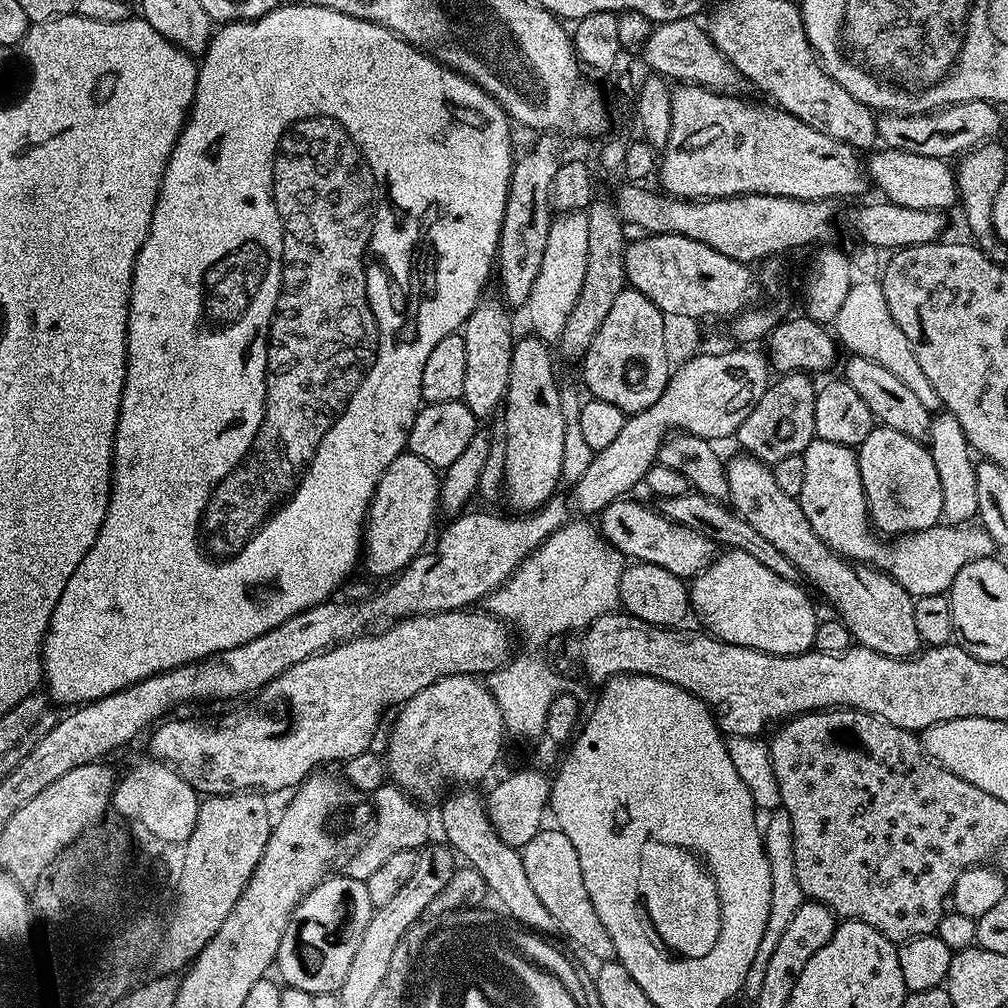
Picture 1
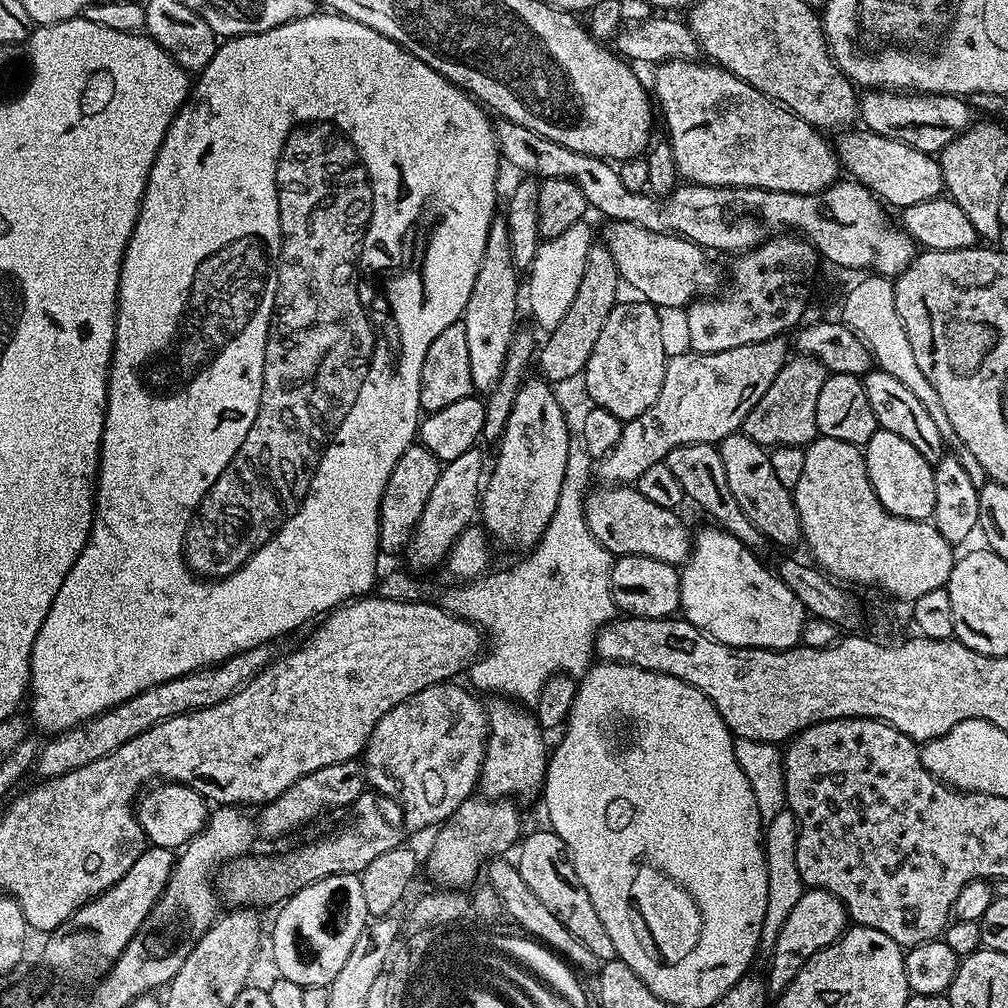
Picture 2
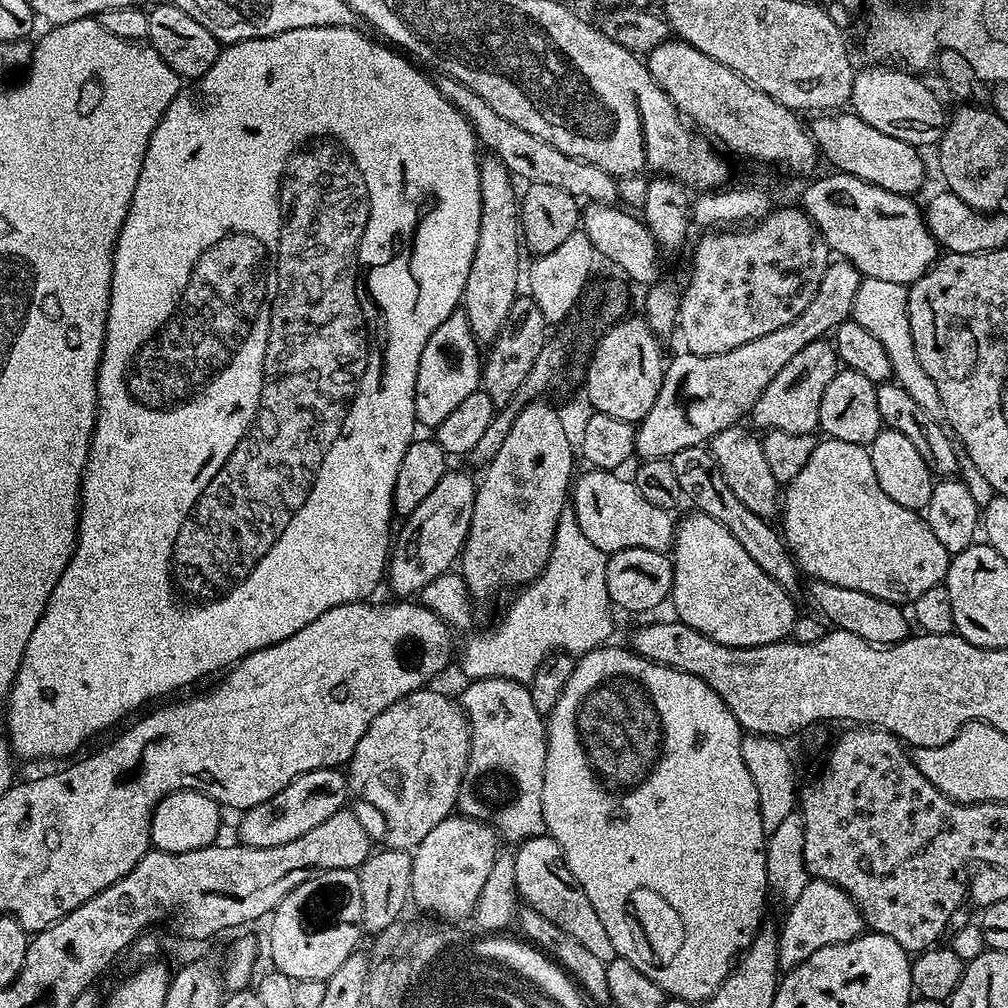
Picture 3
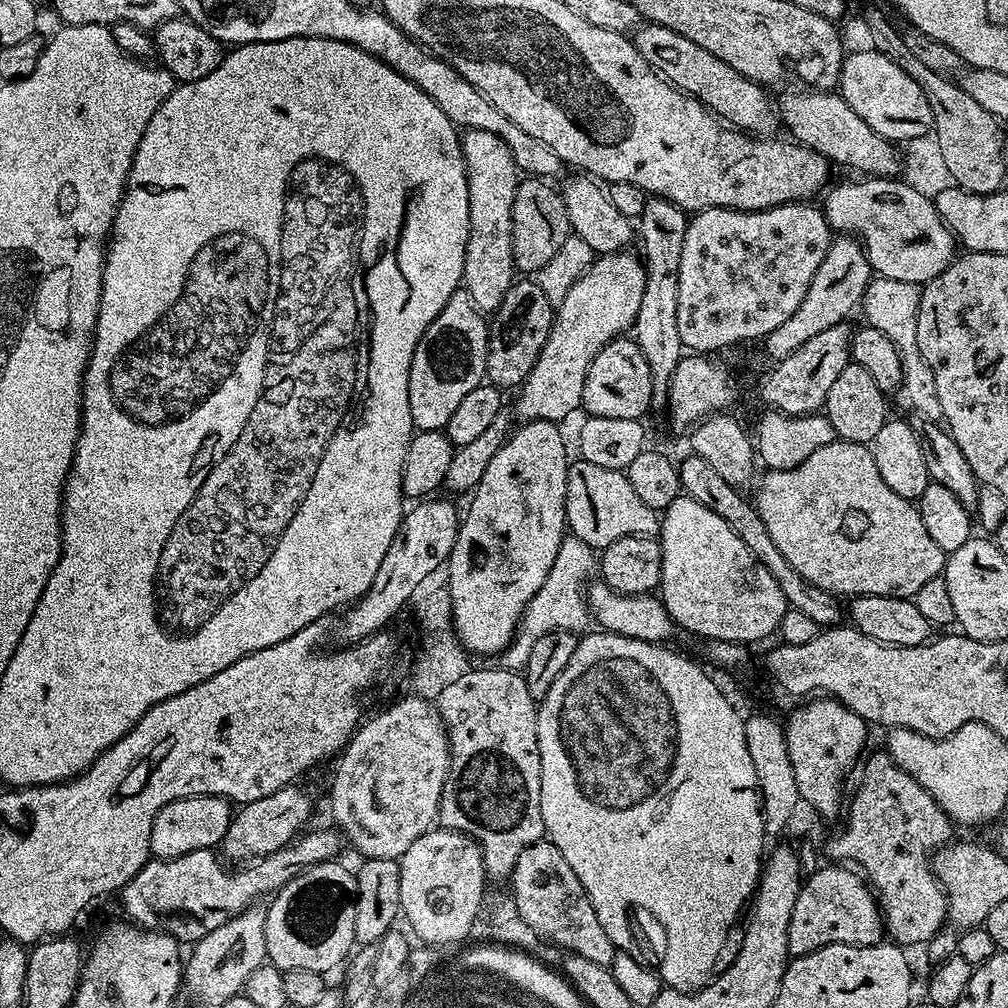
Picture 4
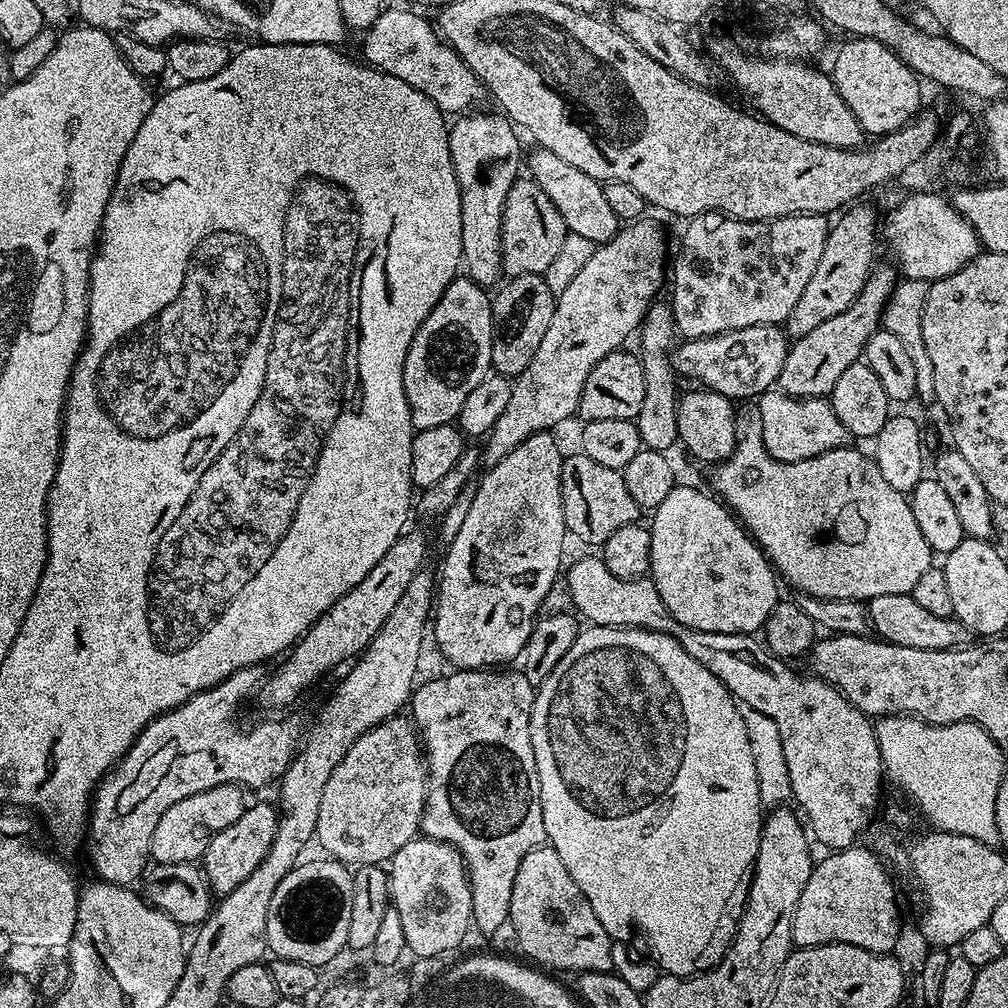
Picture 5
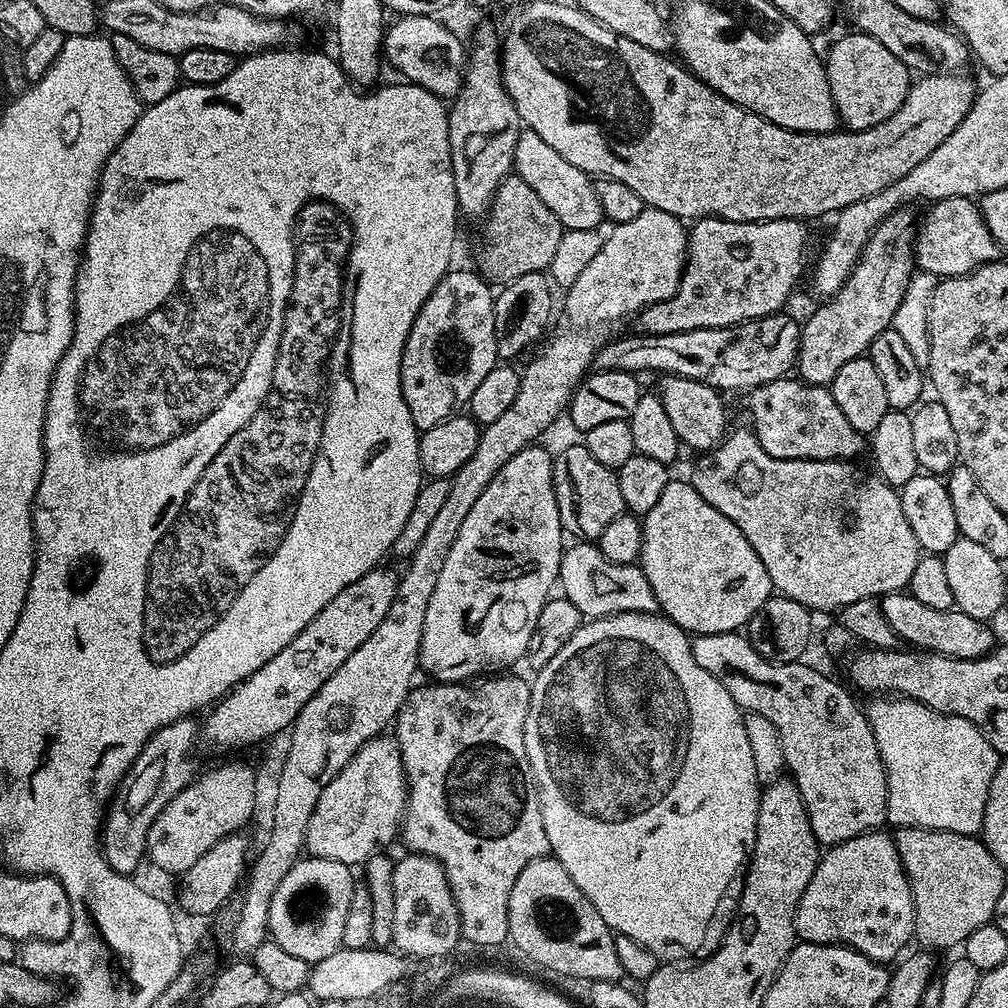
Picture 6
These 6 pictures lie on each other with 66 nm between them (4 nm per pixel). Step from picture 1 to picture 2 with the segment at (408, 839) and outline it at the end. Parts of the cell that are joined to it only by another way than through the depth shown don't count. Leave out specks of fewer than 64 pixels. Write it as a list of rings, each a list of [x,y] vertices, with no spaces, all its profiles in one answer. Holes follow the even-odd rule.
[[[387,798],[375,799],[365,799],[359,805],[360,813],[353,824],[342,825],[340,832],[326,837],[325,840],[314,841],[309,848],[296,848],[285,856],[247,854],[229,860],[218,874],[219,899],[223,903],[225,900],[228,906],[276,906],[287,900],[299,888],[318,882],[322,878],[330,878],[334,874],[355,876],[364,872],[366,866],[370,866],[370,862],[378,858],[378,854],[386,854],[386,850],[394,850],[402,844],[402,813],[399,804]]]

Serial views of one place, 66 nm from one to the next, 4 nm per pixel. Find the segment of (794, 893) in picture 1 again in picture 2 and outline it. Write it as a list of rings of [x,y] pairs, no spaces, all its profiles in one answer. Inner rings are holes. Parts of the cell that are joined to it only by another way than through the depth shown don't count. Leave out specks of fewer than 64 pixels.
[[[787,808],[776,814],[774,819],[767,823],[764,830],[762,843],[764,845],[764,857],[767,859],[767,908],[757,948],[759,957],[764,960],[771,956],[783,923],[786,922],[786,918],[790,916],[790,912],[794,910],[794,906],[798,904],[800,897],[806,890],[806,886],[798,874],[798,836],[796,815]]]

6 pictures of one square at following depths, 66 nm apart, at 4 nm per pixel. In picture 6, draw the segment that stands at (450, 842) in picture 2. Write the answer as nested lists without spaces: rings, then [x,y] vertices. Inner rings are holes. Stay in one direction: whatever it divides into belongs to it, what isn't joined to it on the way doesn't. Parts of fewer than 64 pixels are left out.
[[[404,854],[401,860],[397,859],[394,863],[394,926],[392,927],[392,942],[391,947],[397,953],[403,954],[405,957],[413,958],[417,956],[420,960],[432,960],[435,956],[448,956],[456,948],[456,943],[461,943],[462,937],[460,934],[460,915],[456,909],[456,903],[452,897],[452,891],[448,885],[448,879],[443,868],[436,861],[431,860],[429,856],[418,856],[415,854]]]

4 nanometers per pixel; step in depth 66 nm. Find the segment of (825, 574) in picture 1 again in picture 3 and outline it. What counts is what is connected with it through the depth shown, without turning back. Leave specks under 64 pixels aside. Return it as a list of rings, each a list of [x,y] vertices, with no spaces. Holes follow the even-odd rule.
[[[744,426],[722,430],[712,437],[710,451],[726,478],[726,486],[730,486],[735,496],[747,508],[754,510],[754,514],[758,514],[763,520],[772,520],[782,508],[782,488],[778,483],[777,473],[772,471],[770,462],[766,462],[761,437],[756,437],[757,433],[752,432],[747,432]]]

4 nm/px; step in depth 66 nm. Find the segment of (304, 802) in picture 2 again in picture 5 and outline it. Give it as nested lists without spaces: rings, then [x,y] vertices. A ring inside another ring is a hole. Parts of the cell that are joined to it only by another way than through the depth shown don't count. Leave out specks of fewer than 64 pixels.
[[[256,804],[245,807],[243,814],[231,826],[226,826],[218,834],[210,838],[202,857],[202,871],[205,880],[208,881],[208,887],[217,897],[223,898],[229,896],[266,858],[270,850],[270,842],[274,842],[276,833],[276,821],[278,812],[275,807],[271,808],[268,804]]]

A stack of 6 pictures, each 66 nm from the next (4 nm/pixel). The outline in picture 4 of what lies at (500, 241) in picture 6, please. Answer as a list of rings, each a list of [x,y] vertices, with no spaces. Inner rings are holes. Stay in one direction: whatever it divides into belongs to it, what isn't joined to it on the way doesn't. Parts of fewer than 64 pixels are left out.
[[[524,178],[516,187],[514,194],[514,214],[512,215],[512,245],[514,246],[514,262],[517,269],[524,274],[535,274],[540,271],[558,250],[562,250],[562,242],[572,232],[566,214],[563,195],[551,188],[544,178]]]

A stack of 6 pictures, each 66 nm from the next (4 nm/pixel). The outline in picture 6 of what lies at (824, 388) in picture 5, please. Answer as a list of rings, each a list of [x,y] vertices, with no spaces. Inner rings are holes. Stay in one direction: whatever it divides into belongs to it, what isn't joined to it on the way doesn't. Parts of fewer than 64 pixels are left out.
[[[899,210],[891,212],[870,234],[850,278],[835,294],[823,301],[821,308],[816,309],[808,316],[808,321],[803,321],[800,329],[800,348],[797,350],[795,371],[799,379],[813,386],[831,385],[834,374],[850,362],[850,358],[865,355],[868,348],[887,328],[892,327],[894,310],[902,303],[902,296],[910,286],[910,280],[916,267],[916,234],[918,231],[918,216],[908,212],[912,210]]]

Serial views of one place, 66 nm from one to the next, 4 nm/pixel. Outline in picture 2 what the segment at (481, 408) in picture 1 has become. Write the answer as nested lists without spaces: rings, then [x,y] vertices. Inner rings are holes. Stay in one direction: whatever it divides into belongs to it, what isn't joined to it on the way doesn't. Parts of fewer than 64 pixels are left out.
[[[497,218],[492,221],[490,234],[486,238],[486,250],[482,254],[482,262],[478,266],[478,278],[474,278],[474,290],[470,294],[470,302],[466,302],[466,310],[462,313],[462,323],[466,330],[466,346],[470,350],[470,378],[472,387],[477,393],[488,394],[499,382],[506,362],[507,351],[510,350],[513,337],[518,332],[516,326],[516,299],[522,296],[522,280],[518,277],[518,269],[510,254],[510,230],[507,219]]]

